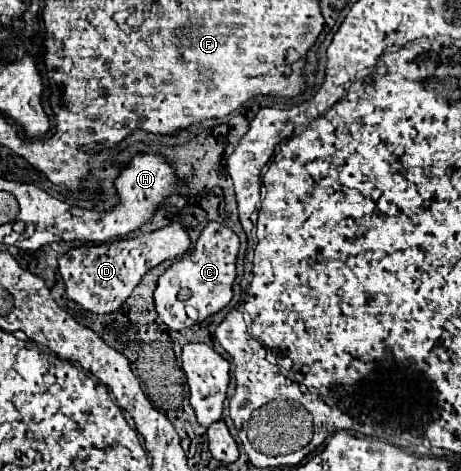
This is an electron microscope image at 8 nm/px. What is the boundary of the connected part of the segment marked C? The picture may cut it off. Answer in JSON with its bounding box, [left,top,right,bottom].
[154,222,240,330]

